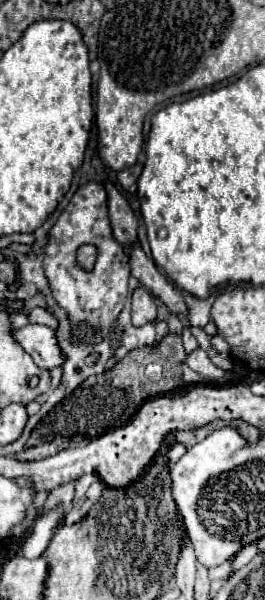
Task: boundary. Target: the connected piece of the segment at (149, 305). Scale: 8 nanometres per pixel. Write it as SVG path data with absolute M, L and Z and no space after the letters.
M136 290L132 294L132 322L134 326L142 326L146 322L156 320L156 304L150 294L144 290Z

